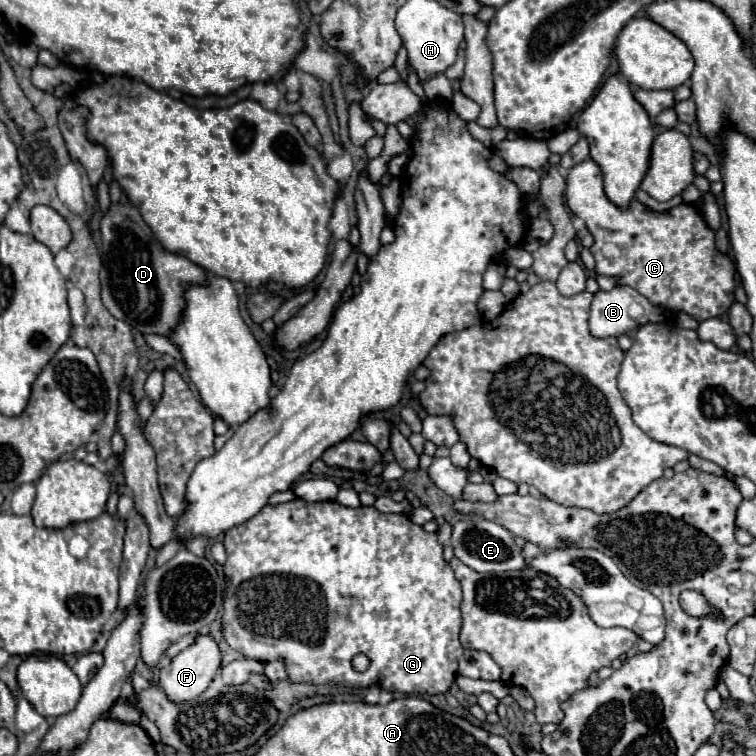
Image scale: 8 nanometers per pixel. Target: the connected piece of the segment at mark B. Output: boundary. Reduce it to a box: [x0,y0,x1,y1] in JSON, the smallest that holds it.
[590,286,664,338]

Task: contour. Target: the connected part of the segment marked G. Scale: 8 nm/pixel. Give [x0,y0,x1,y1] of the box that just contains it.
[222,498,464,694]

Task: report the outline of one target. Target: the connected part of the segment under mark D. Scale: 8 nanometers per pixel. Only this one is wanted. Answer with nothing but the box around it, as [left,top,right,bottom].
[100,202,206,336]

